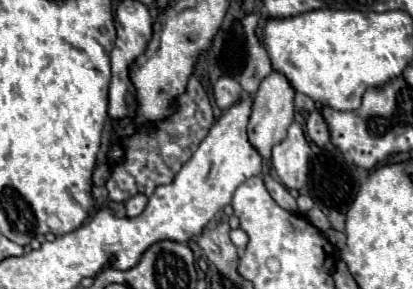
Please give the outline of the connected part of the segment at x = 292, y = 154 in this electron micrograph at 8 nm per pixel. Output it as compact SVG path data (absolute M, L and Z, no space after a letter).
M294 121L288 127L286 139L272 147L272 167L278 179L286 187L304 189L308 175L308 157L310 157L310 145L306 141L304 129L298 121Z

